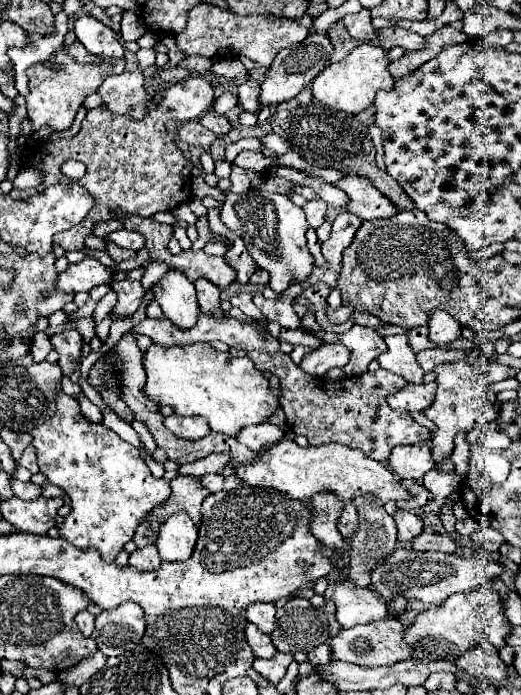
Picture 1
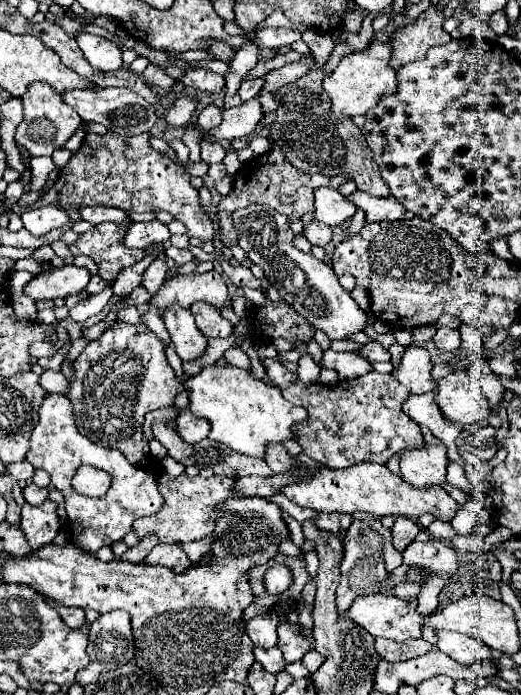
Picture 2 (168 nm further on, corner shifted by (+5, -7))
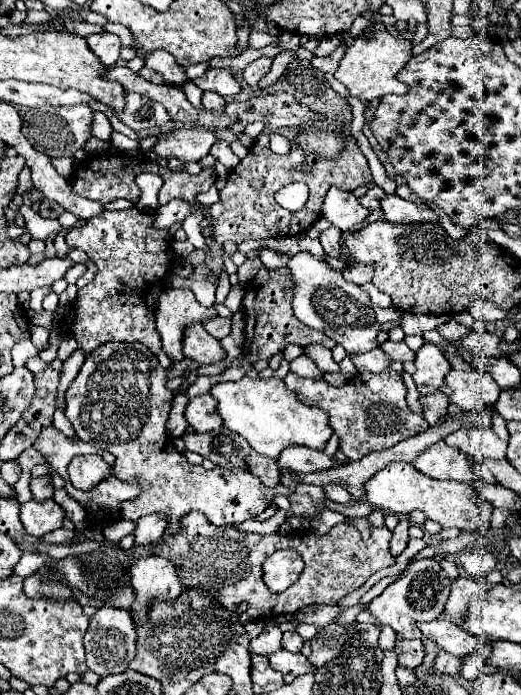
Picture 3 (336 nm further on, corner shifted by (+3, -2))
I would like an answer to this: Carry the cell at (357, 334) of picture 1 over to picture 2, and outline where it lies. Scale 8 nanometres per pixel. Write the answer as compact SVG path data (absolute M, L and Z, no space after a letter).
M377 341L367 343L359 353L361 353L365 359L369 359L371 363L375 363L375 361L391 361L391 353L389 353L381 343L377 343Z

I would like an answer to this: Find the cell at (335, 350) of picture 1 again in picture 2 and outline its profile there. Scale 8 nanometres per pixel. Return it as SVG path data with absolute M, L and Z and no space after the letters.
M325 351L321 359L321 367L331 367L335 369L341 379L355 379L363 373L371 371L371 363L359 353L347 353L347 351Z

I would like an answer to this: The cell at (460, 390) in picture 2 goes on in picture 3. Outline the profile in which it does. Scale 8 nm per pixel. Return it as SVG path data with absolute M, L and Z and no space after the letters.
M451 370L441 392L449 398L451 404L467 412L495 404L501 388L485 370Z

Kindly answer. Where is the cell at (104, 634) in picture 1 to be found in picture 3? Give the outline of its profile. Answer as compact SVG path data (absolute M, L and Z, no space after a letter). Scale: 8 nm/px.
M101 606L97 614L91 616L91 624L85 632L83 644L85 644L87 666L91 672L99 676L125 672L129 668L129 662L135 658L135 626L131 614L121 608Z

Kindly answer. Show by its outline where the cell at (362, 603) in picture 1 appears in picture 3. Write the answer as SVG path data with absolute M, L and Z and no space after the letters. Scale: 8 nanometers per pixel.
M433 558L413 560L405 570L403 578L389 584L381 596L367 604L367 610L379 620L379 624L391 626L403 638L421 638L423 634L417 628L417 622L429 622L441 616L445 602L449 598L449 588L451 580L445 576L439 562L435 562Z

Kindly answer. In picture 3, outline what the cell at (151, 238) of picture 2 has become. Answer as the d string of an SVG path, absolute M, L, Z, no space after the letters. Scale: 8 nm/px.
M171 200L169 204L161 206L155 214L155 226L159 230L167 230L177 222L183 222L193 212L193 206L183 200Z

